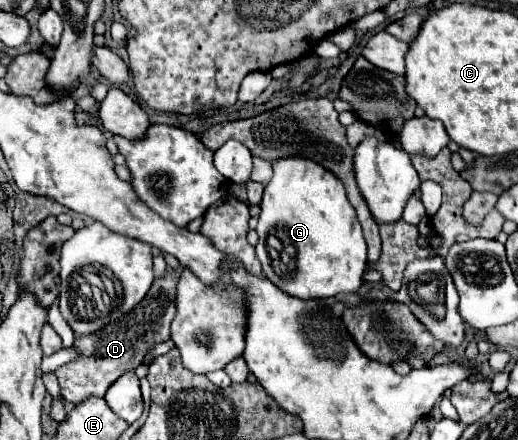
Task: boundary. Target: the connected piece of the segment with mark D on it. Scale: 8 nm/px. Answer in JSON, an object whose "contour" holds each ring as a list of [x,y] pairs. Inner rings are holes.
{"contour":[[[181,270],[165,272],[165,276],[155,278],[147,296],[119,320],[109,322],[95,334],[75,334],[75,348],[81,354],[79,360],[63,364],[55,376],[61,386],[61,396],[65,402],[81,404],[83,398],[89,396],[105,396],[109,386],[121,378],[127,370],[135,370],[143,364],[145,354],[161,342],[169,340],[169,326],[175,318],[175,294],[177,282],[181,278]]]}

